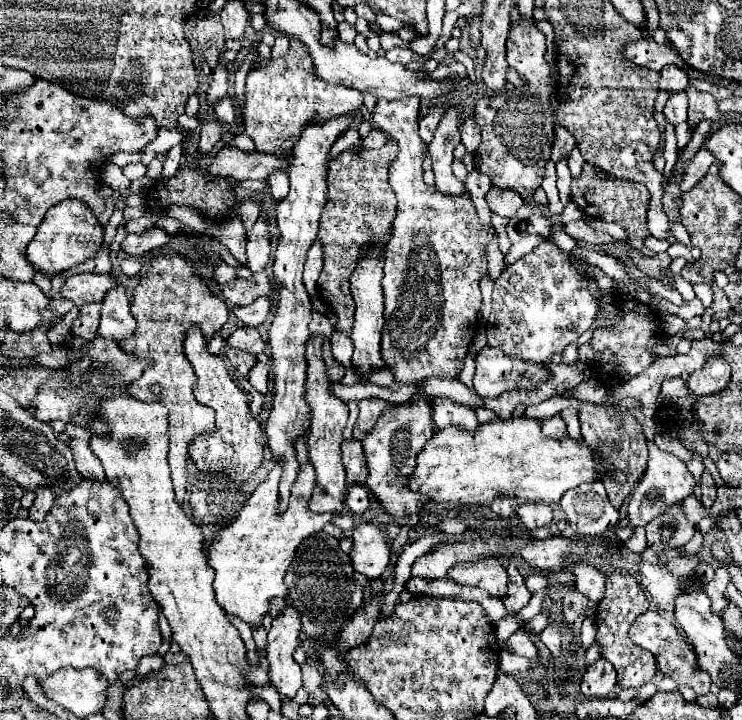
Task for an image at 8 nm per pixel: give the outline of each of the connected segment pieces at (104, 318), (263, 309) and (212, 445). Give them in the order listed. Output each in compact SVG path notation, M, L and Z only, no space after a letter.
M113 277L117 281L117 289L111 289L105 295L103 309L101 309L101 323L99 323L99 335L121 341L125 337L131 337L135 331L135 319L129 311L129 299L127 299L127 289L119 281L119 277Z
M257 297L255 303L247 307L237 307L235 317L239 323L249 325L249 327L259 327L265 323L265 319L273 313L273 299L271 297Z
M193 329L189 337L185 337L185 355L197 375L195 393L199 401L215 409L215 429L211 433L195 437L189 455L201 473L213 475L225 471L229 479L233 479L235 483L247 481L263 463L263 447L265 447L263 431L251 415L247 393L229 375L225 361L219 355L209 353L207 341L205 337L201 337L201 333L197 333L197 329Z

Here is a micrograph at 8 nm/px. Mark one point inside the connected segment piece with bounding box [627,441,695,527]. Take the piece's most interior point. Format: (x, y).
(666, 481)

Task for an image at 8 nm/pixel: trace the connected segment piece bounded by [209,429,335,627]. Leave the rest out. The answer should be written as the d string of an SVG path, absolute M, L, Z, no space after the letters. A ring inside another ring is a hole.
M305 429L305 435L299 437L295 443L295 453L299 459L299 475L297 475L297 481L293 483L293 491L291 491L287 509L279 511L279 481L283 475L283 465L275 463L273 471L269 471L269 475L259 483L259 487L245 501L237 519L231 525L227 525L225 529L221 529L217 533L217 537L213 539L213 543L209 545L209 565L215 569L213 587L215 587L217 603L223 607L223 611L237 615L239 619L243 619L251 627L261 625L261 617L267 613L271 597L285 597L287 595L287 587L283 581L285 571L291 565L301 541L319 533L323 529L323 525L335 517L335 513L313 513L309 509L309 497L313 495L313 489L317 487L317 477L315 477L315 469L309 461L309 455L307 455L307 435L309 435L309 429Z

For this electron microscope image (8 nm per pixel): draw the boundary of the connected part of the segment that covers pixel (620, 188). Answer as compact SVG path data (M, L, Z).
M585 163L583 173L571 183L571 199L579 205L579 209L585 215L591 215L603 221L613 221L625 227L625 231L629 233L629 243L643 249L643 241L645 237L649 237L647 209L649 209L649 199L651 199L645 185L625 181L625 179L615 179L615 177L597 177L597 167Z

